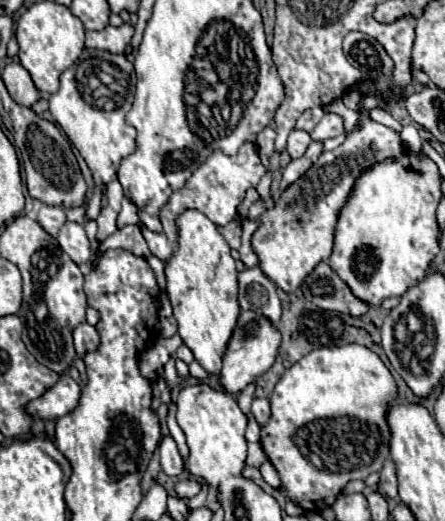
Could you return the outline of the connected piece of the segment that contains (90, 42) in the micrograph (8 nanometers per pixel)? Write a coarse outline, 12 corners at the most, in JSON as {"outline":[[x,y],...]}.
{"outline":[[132,24],[86,32],[86,48],[124,54]]}

